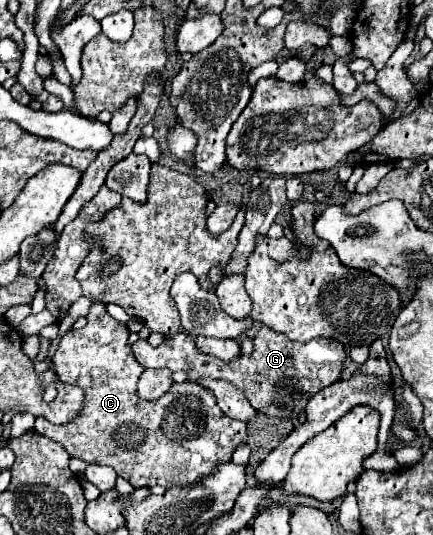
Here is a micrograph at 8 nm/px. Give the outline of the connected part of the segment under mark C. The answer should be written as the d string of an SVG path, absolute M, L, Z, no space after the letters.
M93 303L87 313L87 325L79 331L75 329L67 331L67 335L59 343L55 357L51 359L55 373L63 383L83 387L85 409L75 421L67 425L51 425L47 419L37 417L35 419L37 433L61 443L71 457L83 459L85 463L113 467L115 473L127 479L133 487L191 485L199 481L201 475L211 475L219 463L231 461L235 447L247 441L245 423L227 417L219 409L213 393L193 381L175 383L171 391L167 391L163 397L155 401L143 401L137 393L137 381L143 373L143 367L135 361L135 355L131 353L131 345L127 343L127 339L129 339L127 325L115 321L107 313L105 305Z

